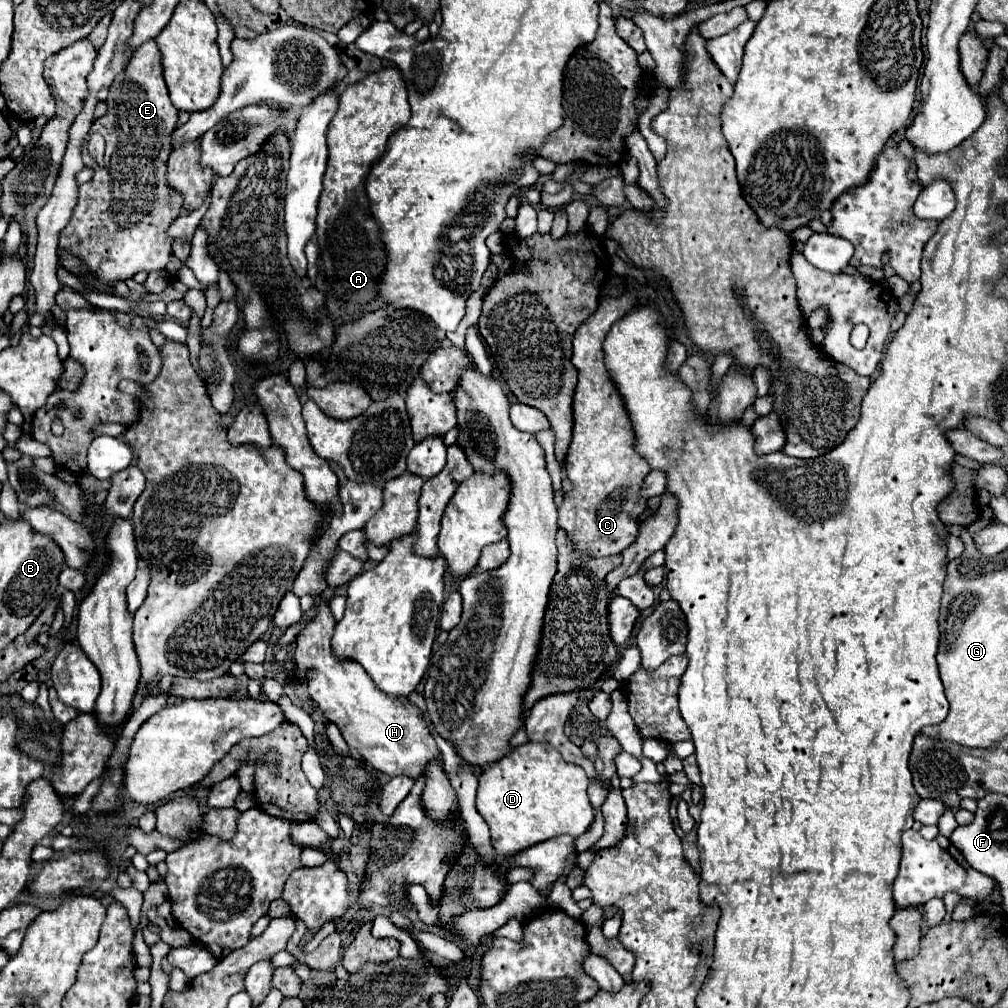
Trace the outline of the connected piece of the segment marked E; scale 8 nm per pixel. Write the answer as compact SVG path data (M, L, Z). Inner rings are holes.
M148 39L136 49L124 73L116 77L110 87L110 95L106 99L108 113L96 123L92 123L90 133L102 133L106 139L106 165L98 167L96 161L88 155L86 145L82 147L84 163L94 171L92 179L80 185L80 197L76 213L72 215L70 223L60 233L58 251L72 253L76 259L82 261L84 269L92 275L94 281L114 289L118 281L132 279L140 271L154 271L164 269L170 255L172 255L172 241L166 237L168 225L180 215L180 197L170 191L166 183L166 161L170 155L170 133L176 129L178 109L168 99L168 89L162 79L162 65L160 65L160 49L156 39Z

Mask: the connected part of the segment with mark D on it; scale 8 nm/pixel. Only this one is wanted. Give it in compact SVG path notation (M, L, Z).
M528 741L482 771L478 777L476 809L490 827L496 853L500 857L512 857L552 837L580 837L594 821L586 789L588 777L580 765L566 763L548 743Z

